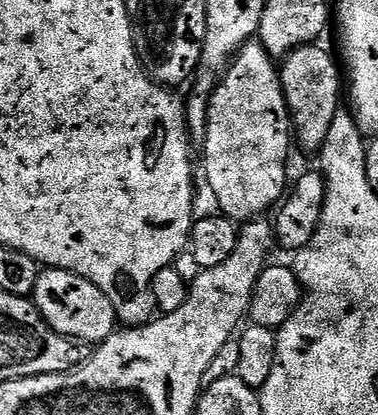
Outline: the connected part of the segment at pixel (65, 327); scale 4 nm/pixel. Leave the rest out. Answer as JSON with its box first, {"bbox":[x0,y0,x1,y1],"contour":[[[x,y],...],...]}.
{"bbox":[32,268,119,343],"contour":[[[43,268],[38,275],[32,298],[38,314],[62,337],[70,337],[79,343],[101,343],[109,339],[119,324],[112,299],[100,291],[88,279],[63,269]]]}

